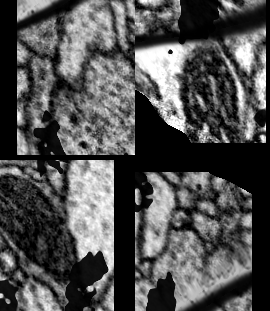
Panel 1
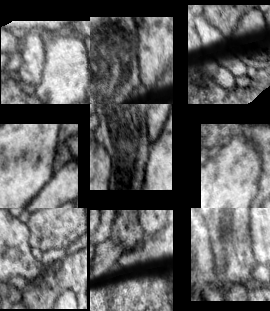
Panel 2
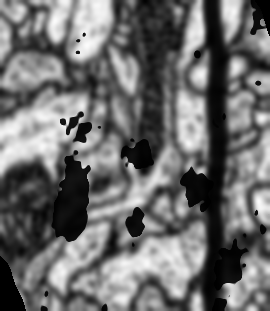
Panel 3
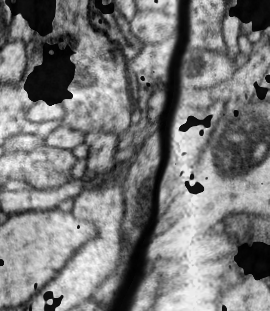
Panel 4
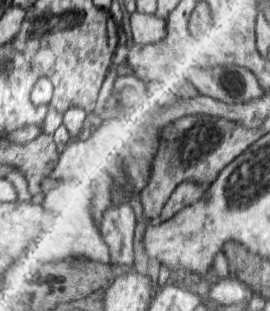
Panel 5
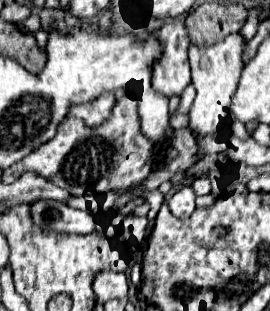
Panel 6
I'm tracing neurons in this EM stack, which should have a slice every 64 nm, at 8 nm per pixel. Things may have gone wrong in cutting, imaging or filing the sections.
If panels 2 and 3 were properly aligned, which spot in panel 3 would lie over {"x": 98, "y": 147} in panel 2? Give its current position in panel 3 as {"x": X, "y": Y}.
{"x": 124, "y": 52}

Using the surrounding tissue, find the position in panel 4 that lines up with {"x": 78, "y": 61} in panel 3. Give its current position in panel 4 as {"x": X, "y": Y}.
{"x": 159, "y": 269}

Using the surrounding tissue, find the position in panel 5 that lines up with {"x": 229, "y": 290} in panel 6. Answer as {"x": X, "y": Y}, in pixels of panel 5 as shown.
{"x": 36, "y": 26}

